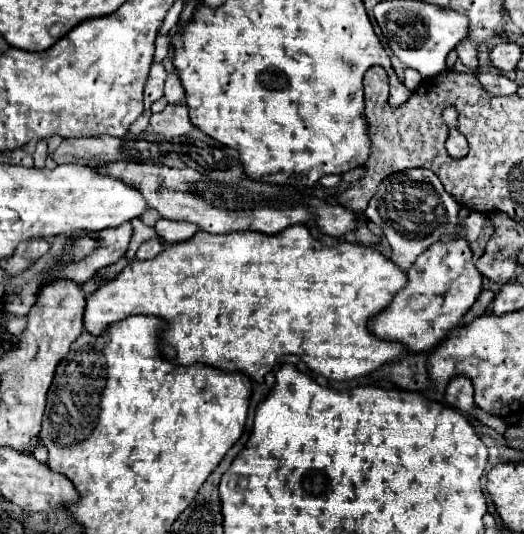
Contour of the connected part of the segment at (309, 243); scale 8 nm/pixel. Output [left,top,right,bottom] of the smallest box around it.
[84,226,408,382]

